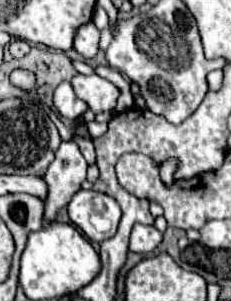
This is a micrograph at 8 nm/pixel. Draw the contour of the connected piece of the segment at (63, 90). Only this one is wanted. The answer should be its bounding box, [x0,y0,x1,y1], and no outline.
[53,81,87,121]

